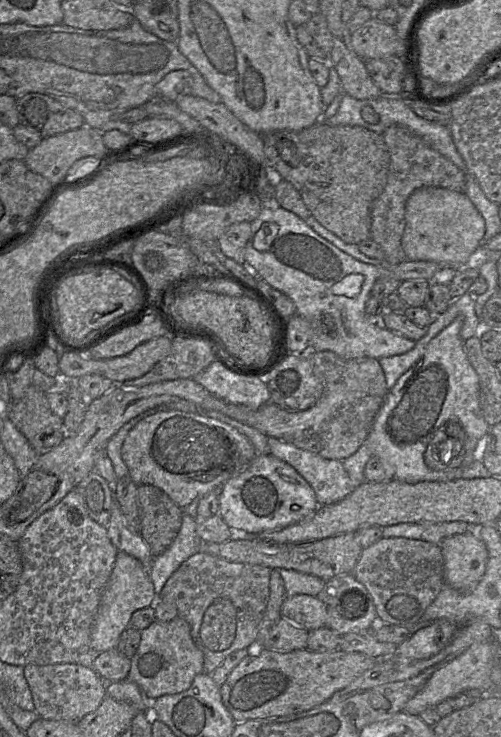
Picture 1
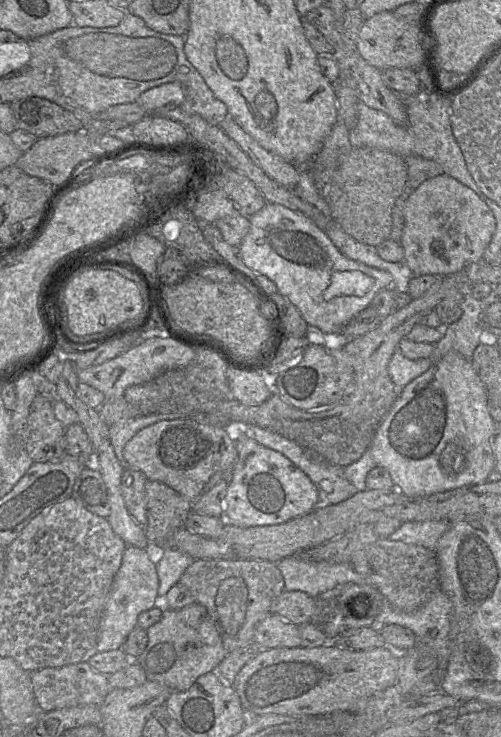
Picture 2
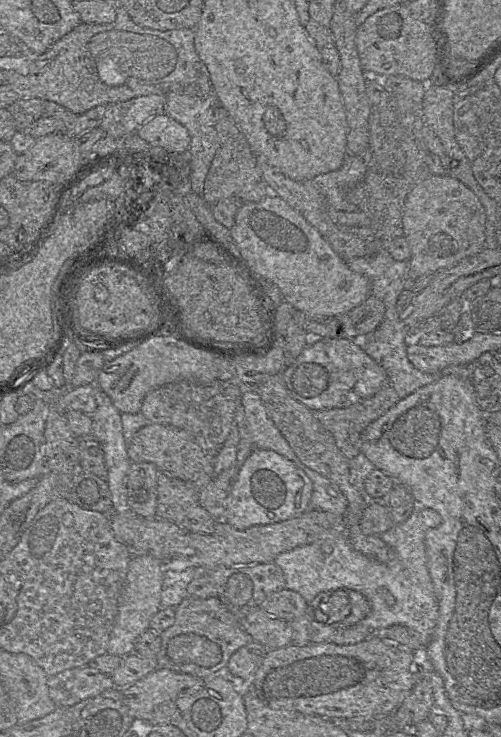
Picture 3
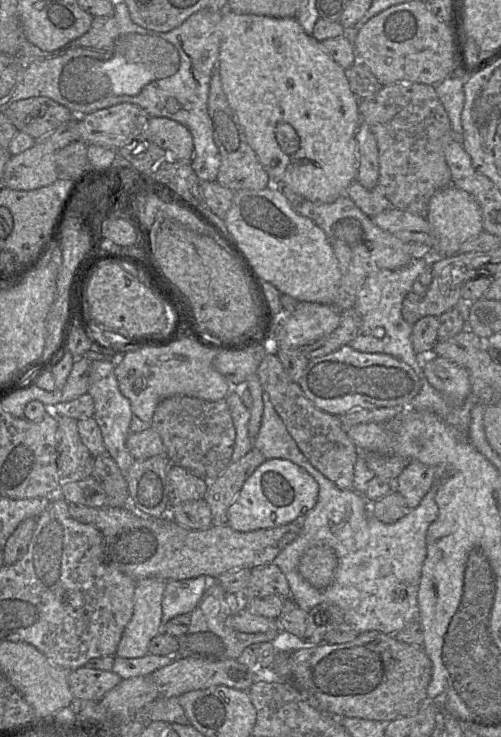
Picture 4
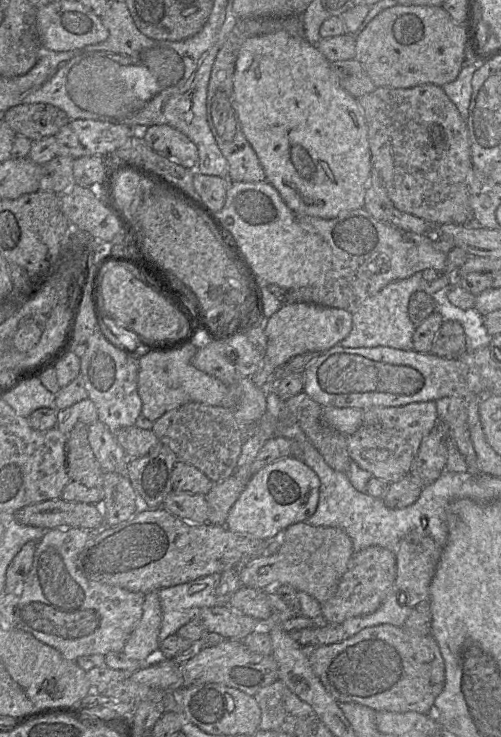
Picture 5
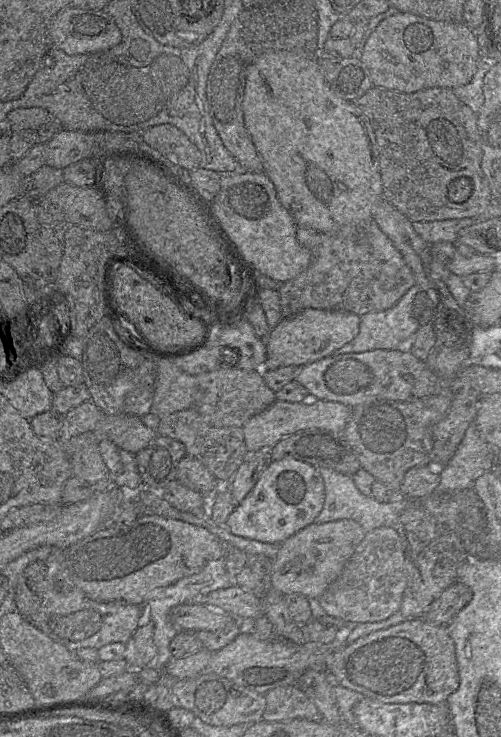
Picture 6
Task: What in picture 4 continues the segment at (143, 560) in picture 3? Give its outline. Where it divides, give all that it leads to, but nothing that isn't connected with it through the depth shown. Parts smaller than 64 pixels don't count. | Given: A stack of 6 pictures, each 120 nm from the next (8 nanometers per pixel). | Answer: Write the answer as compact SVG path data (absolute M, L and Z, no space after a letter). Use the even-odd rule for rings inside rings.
M146 578L136 582L134 611L115 656L140 658L148 654L150 641L162 631L162 598L166 581Z

